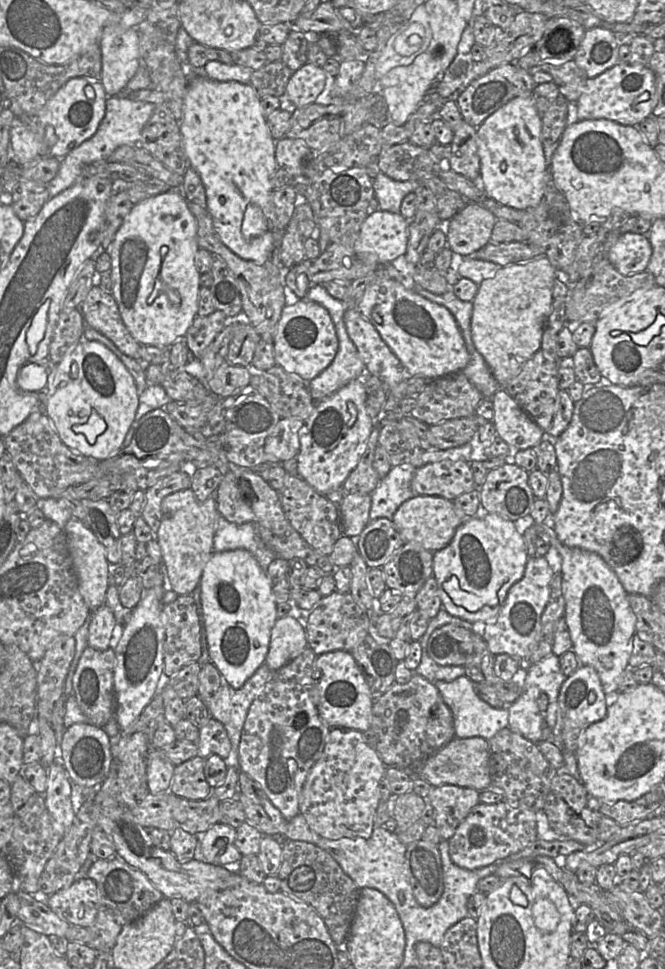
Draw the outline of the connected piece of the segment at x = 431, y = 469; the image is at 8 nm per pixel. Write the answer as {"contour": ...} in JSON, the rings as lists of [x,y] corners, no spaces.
{"contour":[[[444,459],[417,469],[411,488],[414,496],[438,496],[453,502],[476,486],[467,461]]]}

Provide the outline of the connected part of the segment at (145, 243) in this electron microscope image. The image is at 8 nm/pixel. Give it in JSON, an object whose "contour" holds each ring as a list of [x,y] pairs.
{"contour":[[[169,190],[135,204],[115,237],[106,250],[111,259],[112,295],[117,303],[121,318],[133,338],[143,346],[170,347],[178,338],[186,336],[187,331],[198,315],[198,293],[200,289],[200,274],[196,268],[195,255],[199,249],[197,242],[197,219],[191,212],[186,199],[177,190]]]}

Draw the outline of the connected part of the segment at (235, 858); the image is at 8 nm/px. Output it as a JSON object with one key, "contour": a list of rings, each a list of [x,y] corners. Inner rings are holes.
{"contour":[[[216,823],[206,833],[195,833],[199,838],[194,858],[216,866],[222,866],[228,871],[238,873],[238,864],[242,854],[236,848],[237,831],[223,823]]]}

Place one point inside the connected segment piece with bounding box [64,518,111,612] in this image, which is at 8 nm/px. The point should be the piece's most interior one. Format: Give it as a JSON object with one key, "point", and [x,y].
{"point":[93,571]}

